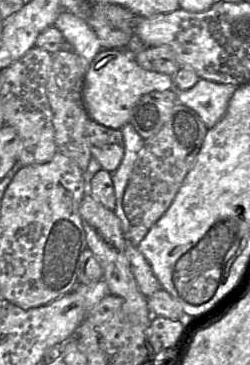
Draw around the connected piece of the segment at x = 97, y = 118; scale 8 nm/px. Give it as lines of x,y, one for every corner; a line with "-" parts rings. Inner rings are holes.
102,48
90,63
82,90
90,119
108,128
122,129
130,122
132,109
142,95
174,89
173,76
143,69
135,62
134,55
124,49

